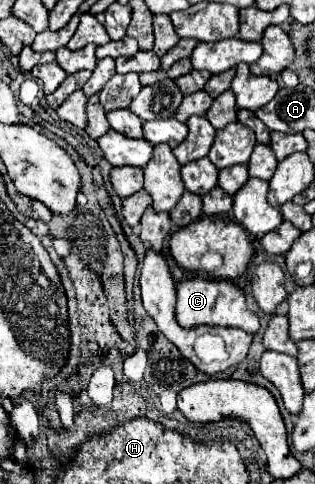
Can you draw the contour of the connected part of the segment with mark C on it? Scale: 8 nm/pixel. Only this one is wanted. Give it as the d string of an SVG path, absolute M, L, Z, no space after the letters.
M203 278L183 280L177 286L177 312L175 314L177 314L177 322L183 328L207 324L207 326L235 326L249 334L255 334L259 330L259 318L255 312L247 308L243 290L227 280L203 280Z

